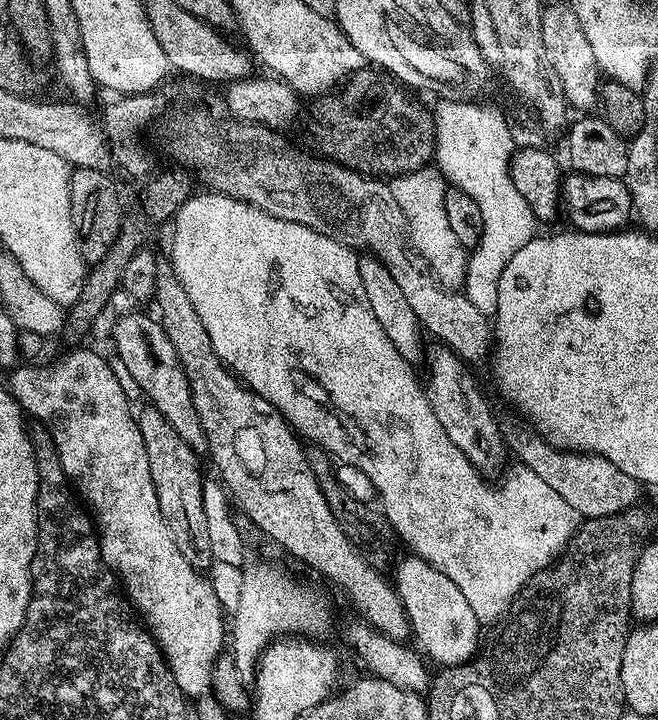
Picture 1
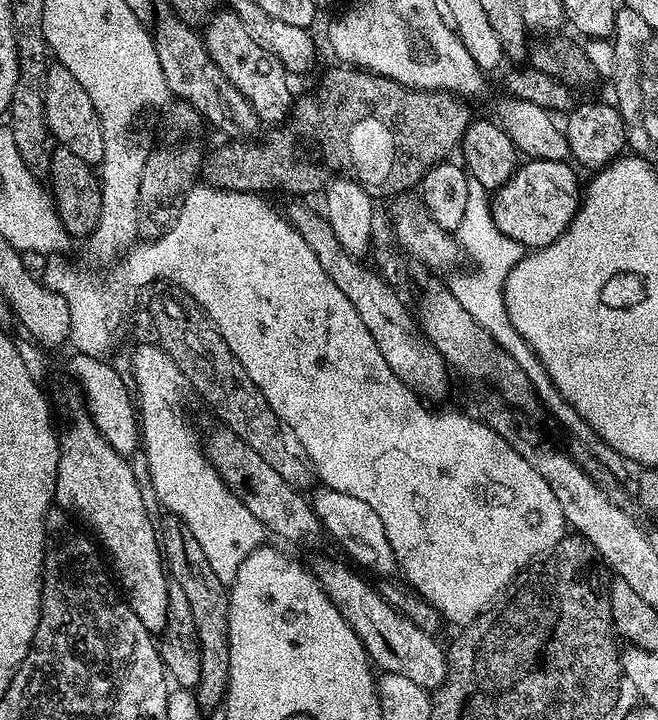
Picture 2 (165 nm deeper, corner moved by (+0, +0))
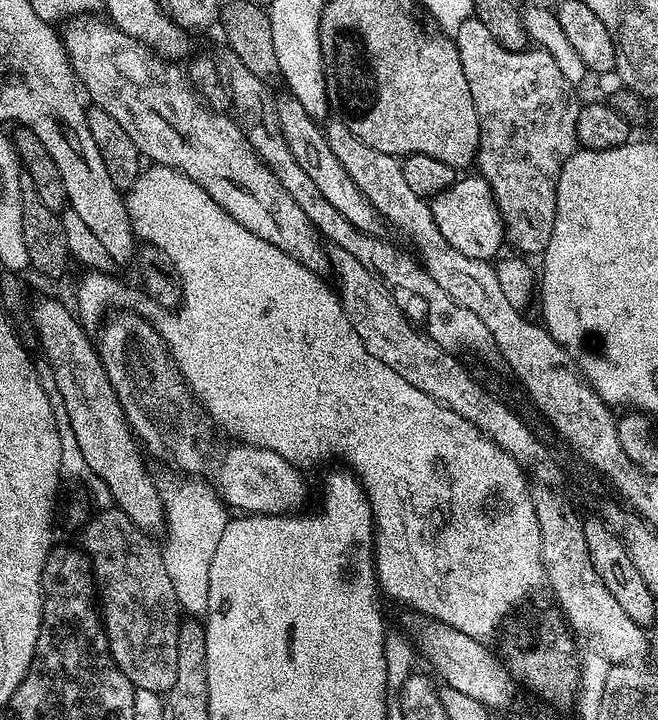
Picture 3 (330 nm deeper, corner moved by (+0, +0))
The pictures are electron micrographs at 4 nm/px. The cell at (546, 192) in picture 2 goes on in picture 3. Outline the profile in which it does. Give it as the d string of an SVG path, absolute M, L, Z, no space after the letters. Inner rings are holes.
M473 174L465 180L464 177L457 179L447 192L435 197L430 205L438 229L442 230L447 242L460 250L466 258L491 261L492 255L500 247L505 247L504 219L500 216L500 207L496 204L492 188L485 182L483 176Z

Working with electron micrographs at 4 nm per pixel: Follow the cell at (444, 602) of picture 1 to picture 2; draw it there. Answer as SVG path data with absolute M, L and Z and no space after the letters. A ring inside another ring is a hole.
M321 487L316 497L311 497L310 505L320 519L323 531L328 532L344 547L344 552L353 560L353 565L361 564L372 572L397 571L396 556L392 552L392 543L388 541L388 535L384 532L382 520L366 502L354 498L350 494L342 494L333 488Z

